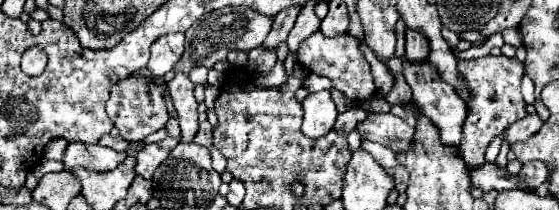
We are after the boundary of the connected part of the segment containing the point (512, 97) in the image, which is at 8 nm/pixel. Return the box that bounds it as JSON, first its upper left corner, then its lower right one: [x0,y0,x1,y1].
[457,55,527,167]

